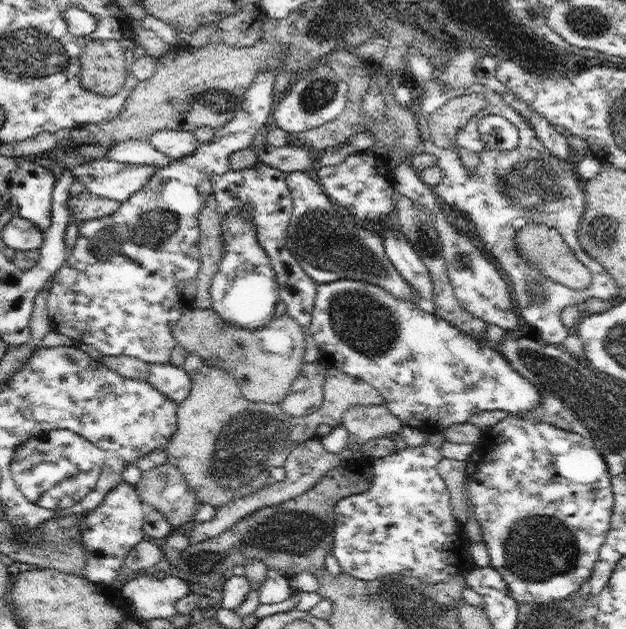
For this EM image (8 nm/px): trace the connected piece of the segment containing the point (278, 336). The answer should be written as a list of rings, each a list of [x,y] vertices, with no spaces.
[[[192,307],[184,310],[178,323],[174,325],[173,336],[177,344],[182,345],[188,355],[198,354],[206,366],[224,368],[231,373],[241,387],[242,395],[250,401],[281,403],[304,364],[305,333],[302,326],[287,313],[280,316],[275,315],[262,328],[248,330],[228,324],[212,308]]]

